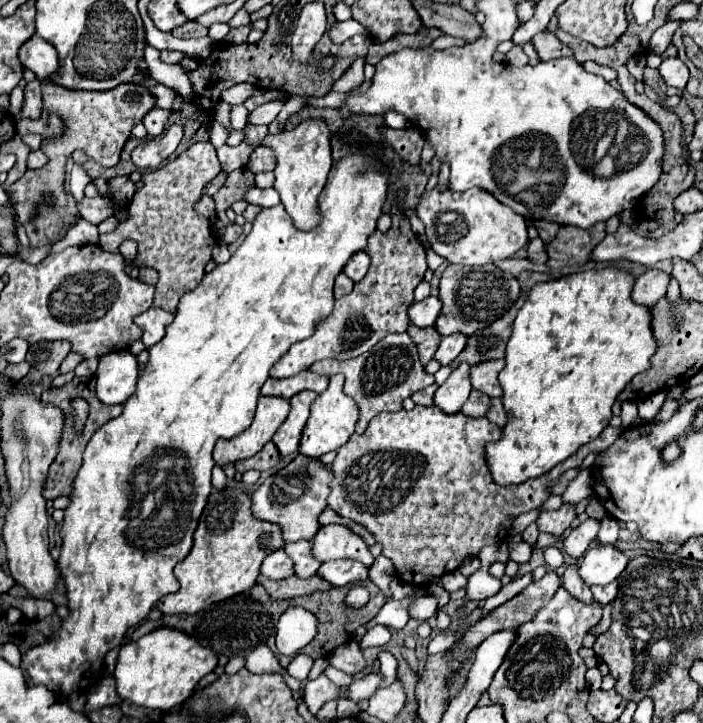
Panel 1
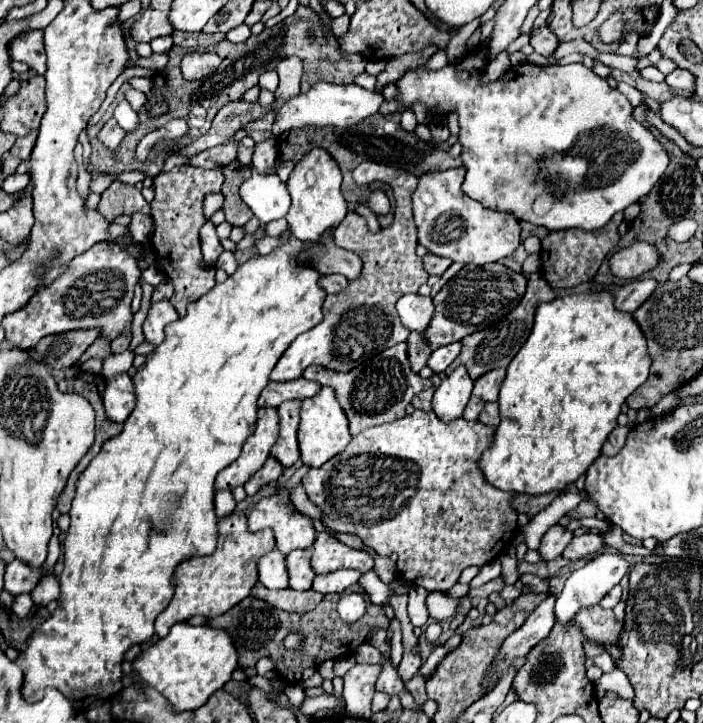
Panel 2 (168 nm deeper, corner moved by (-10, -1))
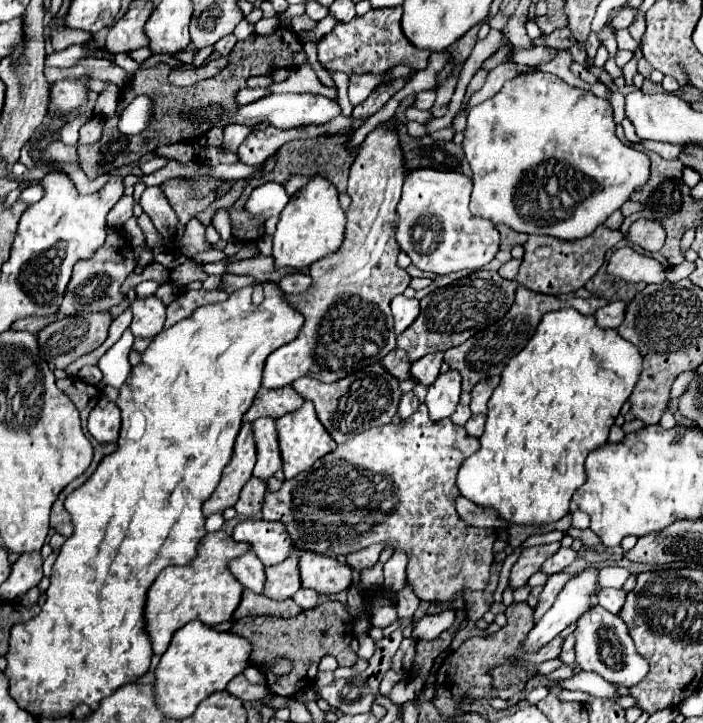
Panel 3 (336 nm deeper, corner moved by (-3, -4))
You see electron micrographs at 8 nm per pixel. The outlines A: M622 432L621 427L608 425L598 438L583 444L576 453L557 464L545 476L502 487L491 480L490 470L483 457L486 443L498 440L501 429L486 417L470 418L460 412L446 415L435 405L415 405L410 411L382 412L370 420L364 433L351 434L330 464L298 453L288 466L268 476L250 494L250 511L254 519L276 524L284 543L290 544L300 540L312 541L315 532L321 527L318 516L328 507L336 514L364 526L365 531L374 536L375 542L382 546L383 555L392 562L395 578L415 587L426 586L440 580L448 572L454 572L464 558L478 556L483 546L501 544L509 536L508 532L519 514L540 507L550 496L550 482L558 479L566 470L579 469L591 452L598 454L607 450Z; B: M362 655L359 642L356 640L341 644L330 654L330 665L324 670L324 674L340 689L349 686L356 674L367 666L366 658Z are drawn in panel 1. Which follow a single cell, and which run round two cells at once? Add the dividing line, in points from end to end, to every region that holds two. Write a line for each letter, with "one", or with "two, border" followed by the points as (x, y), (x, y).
A: two, border (327, 465), (327, 470), (331, 475), (328, 485), (329, 493), (326, 496), (327, 506)
B: two, border (330, 665), (342, 671), (353, 677)

